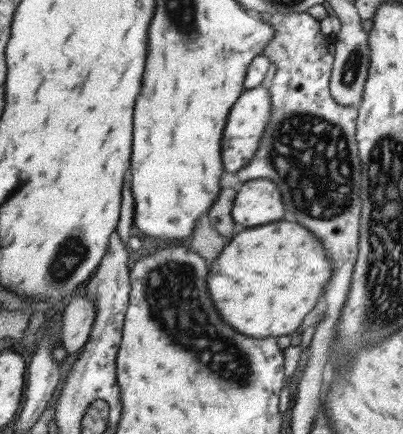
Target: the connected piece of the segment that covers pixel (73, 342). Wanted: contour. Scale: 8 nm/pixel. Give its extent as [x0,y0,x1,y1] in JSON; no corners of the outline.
[61,296,97,356]

